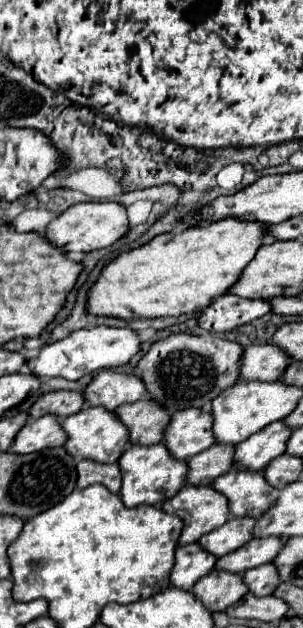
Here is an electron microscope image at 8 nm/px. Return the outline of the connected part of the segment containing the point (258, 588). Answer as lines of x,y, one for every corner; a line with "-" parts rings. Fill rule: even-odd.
271,562
243,572
243,580
249,592
255,596
267,596
273,592
273,588
279,586
279,574
275,572
275,566

